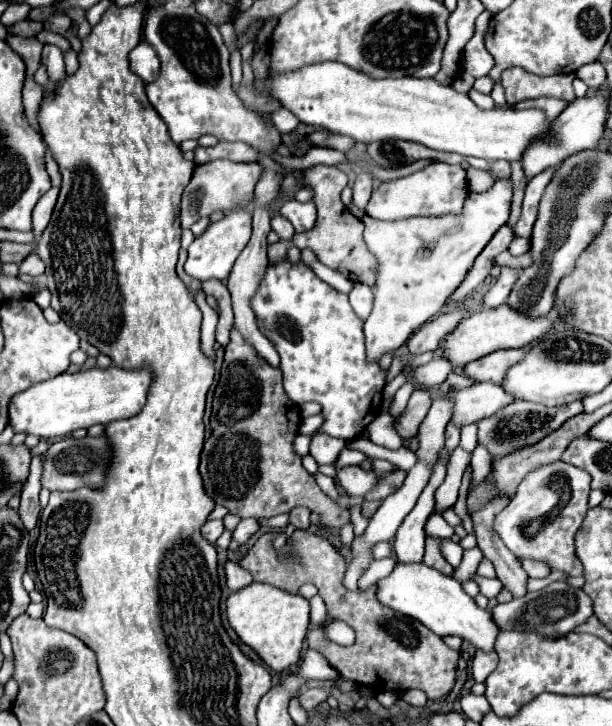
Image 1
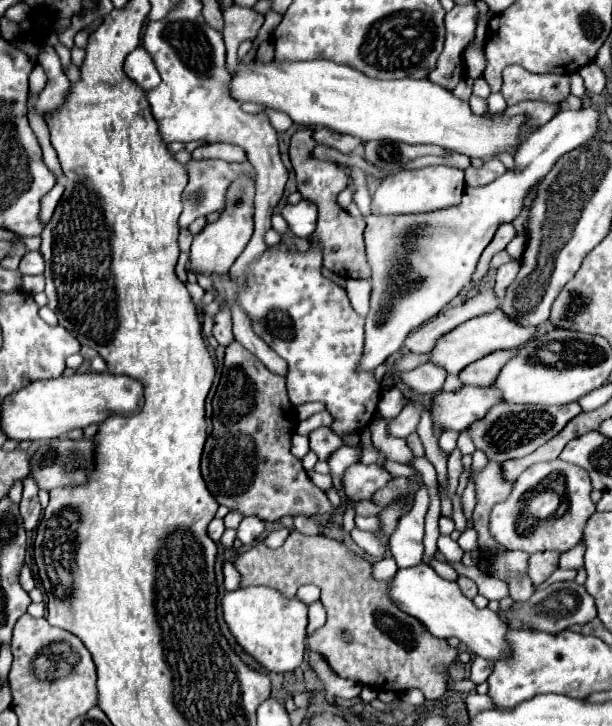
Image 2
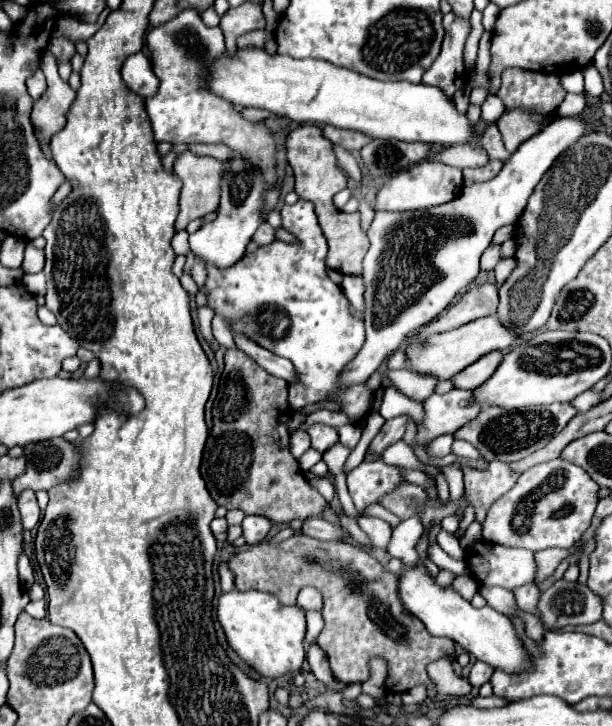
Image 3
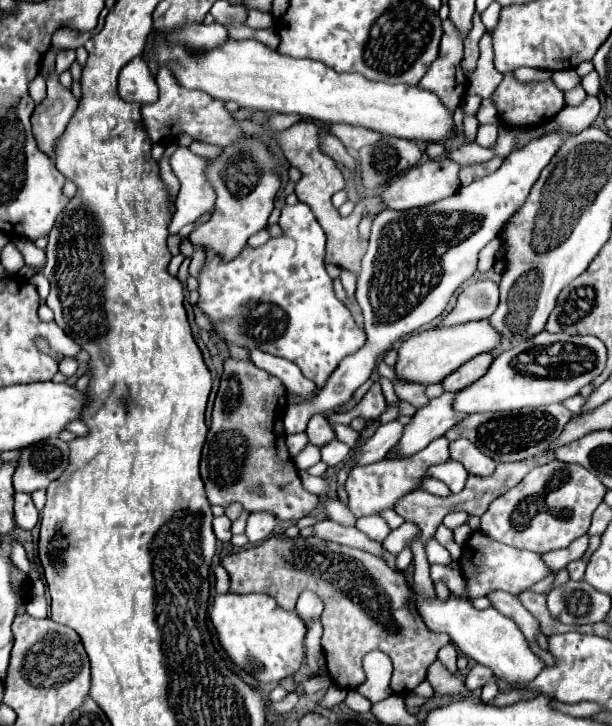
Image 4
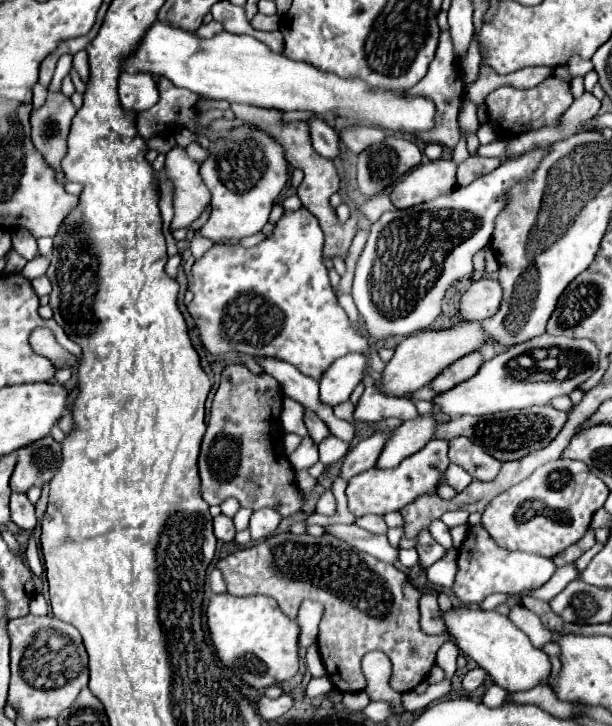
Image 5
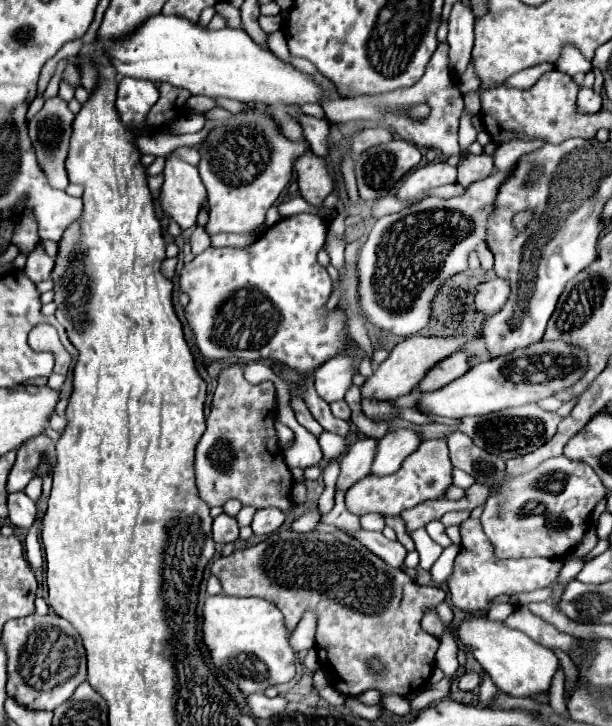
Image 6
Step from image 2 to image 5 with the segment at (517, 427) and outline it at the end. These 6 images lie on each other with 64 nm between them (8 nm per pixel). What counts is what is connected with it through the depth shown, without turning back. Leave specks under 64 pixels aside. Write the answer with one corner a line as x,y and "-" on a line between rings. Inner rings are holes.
534,406
526,410
510,410
510,412
498,412
490,416
460,416
450,420
448,424
440,424
436,430
436,438
452,440
456,436
466,436
472,442
476,442
484,452
494,456
500,462
524,458
540,448
546,448
562,430
562,426
568,420
568,412
556,410
554,406

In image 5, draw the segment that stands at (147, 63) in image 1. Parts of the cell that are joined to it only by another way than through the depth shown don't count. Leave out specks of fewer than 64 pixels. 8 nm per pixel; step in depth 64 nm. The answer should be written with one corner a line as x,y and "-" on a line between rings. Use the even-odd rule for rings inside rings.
122,72
118,78
118,94
126,110
142,112
158,102
158,88
148,72

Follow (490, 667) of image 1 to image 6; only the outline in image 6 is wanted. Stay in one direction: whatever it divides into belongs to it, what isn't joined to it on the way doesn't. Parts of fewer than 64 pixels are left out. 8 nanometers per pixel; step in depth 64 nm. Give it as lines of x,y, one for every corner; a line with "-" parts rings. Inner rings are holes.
466,672
460,678
460,690
464,690
464,692
476,690
480,686
480,680
482,680
482,674
478,674
478,672

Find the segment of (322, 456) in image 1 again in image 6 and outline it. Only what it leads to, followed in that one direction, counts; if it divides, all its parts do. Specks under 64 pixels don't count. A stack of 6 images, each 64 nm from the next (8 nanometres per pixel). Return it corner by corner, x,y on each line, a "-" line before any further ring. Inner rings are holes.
292,398
292,406
294,406
294,412
296,412
298,422
318,438
318,436
324,432
324,428
314,420
314,416
312,416
312,414
310,414
310,410
306,408
304,400
300,400
300,398
298,398
298,400
296,400
296,398

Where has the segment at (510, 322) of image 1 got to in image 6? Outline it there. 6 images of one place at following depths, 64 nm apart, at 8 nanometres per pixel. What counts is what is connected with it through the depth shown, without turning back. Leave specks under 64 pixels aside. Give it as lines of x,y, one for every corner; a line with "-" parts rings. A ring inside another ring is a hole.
420,334
408,336
406,340
394,346
388,360
384,360
374,370
374,376
366,380
366,384
362,386
362,396
370,396
378,400
396,400
404,394
410,394
416,388
416,384
420,384
420,380
426,376
428,370
440,364
440,360
452,356
452,352
462,350
466,342
468,342
466,336
444,336
444,338
442,336
420,336

